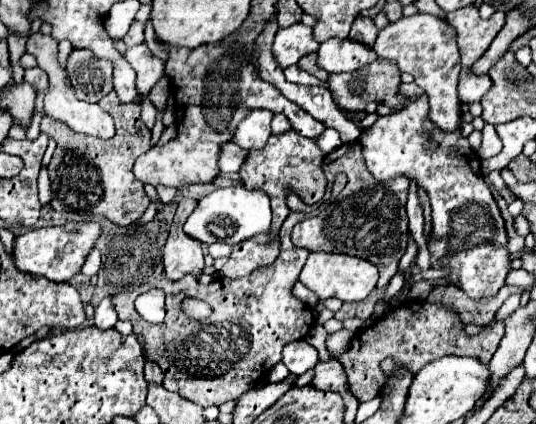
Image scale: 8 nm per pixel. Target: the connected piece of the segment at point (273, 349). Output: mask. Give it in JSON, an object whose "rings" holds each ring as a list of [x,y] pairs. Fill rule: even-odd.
{"rings":[[[290,212],[279,230],[279,258],[271,266],[259,268],[249,276],[237,280],[217,278],[209,286],[199,284],[191,276],[179,282],[167,282],[165,278],[161,278],[133,290],[119,292],[111,298],[119,320],[129,320],[133,324],[133,334],[143,338],[143,356],[149,362],[159,364],[159,368],[163,370],[165,390],[177,392],[179,396],[203,408],[237,400],[253,384],[265,380],[267,372],[281,362],[281,350],[285,344],[305,338],[315,318],[311,309],[291,294],[291,288],[299,280],[299,272],[309,252],[293,246],[291,230],[297,222],[308,216],[306,213]],[[149,288],[159,288],[165,292],[167,316],[161,324],[155,326],[145,322],[133,308],[135,298]],[[185,296],[209,304],[211,314],[205,320],[185,318],[181,306]],[[257,296],[263,298],[259,298],[257,302]]]}

